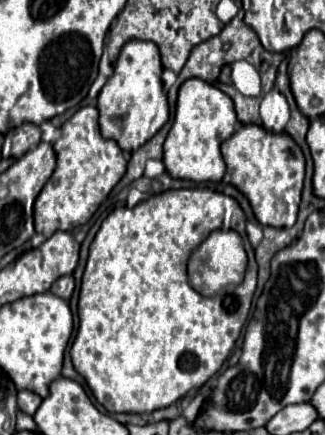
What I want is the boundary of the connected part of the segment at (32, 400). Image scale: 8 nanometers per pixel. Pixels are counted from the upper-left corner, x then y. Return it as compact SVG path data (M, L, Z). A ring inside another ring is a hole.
M20 391L20 393L18 393L18 407L20 407L24 413L28 413L28 415L34 415L36 409L40 407L40 403L42 403L42 397L38 397L38 395L32 393L32 391Z

